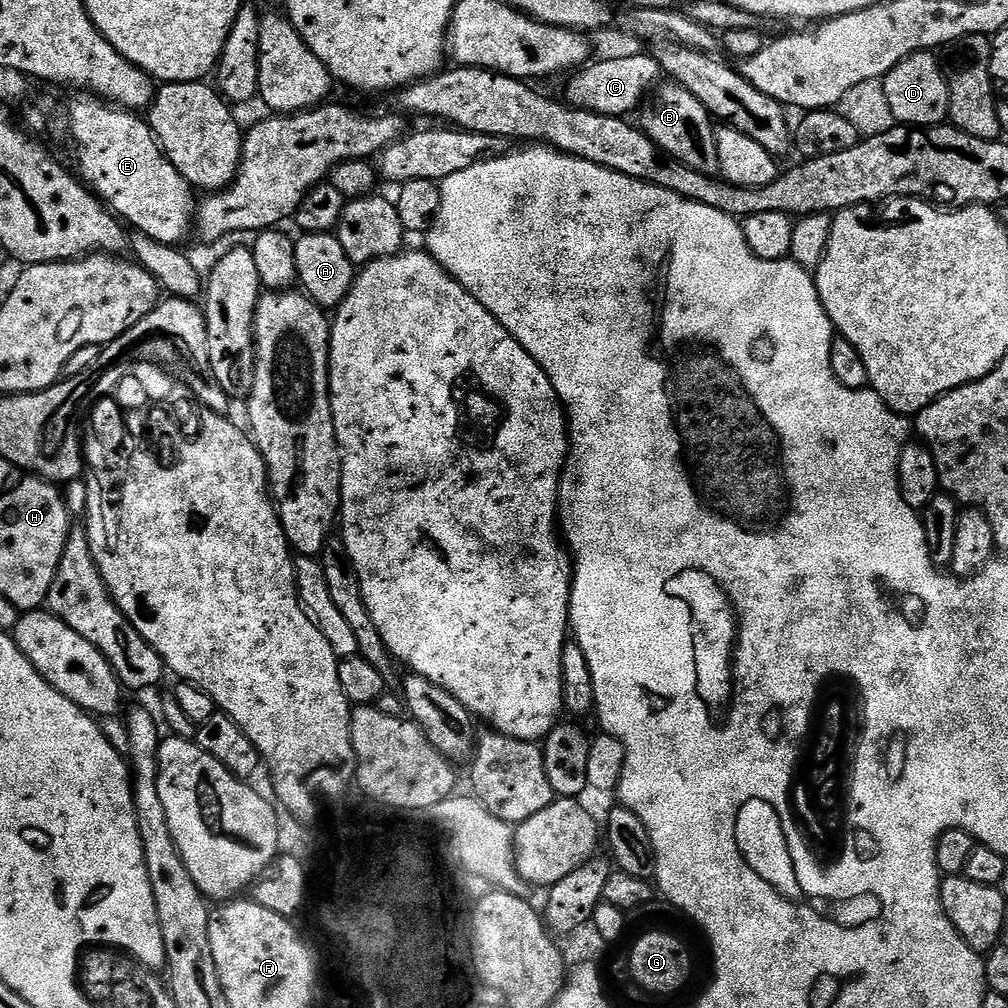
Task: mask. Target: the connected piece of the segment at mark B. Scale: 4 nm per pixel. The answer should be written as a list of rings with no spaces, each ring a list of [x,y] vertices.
[[[664,82],[645,99],[639,109],[638,127],[666,154],[678,162],[698,170],[704,176],[716,176],[720,171],[718,150],[716,149],[716,128],[713,117],[709,116],[706,106],[694,98],[686,89],[675,82]]]

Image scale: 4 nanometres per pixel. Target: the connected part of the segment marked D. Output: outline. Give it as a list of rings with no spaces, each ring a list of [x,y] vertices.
[[[935,51],[915,52],[906,57],[884,77],[886,99],[897,125],[914,128],[933,128],[948,120],[950,90],[948,76]]]

